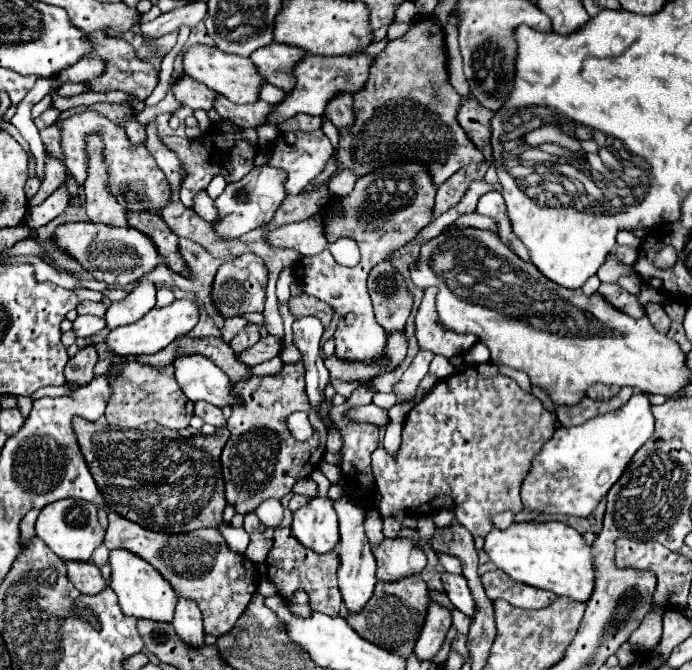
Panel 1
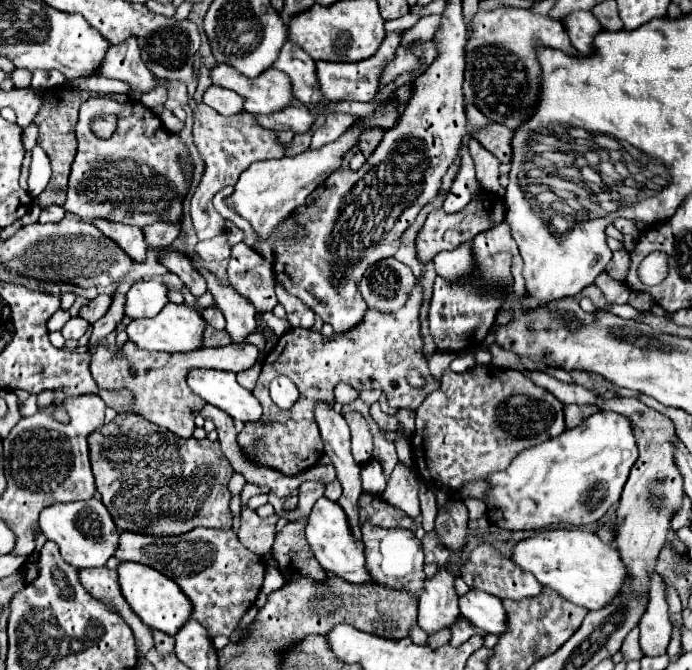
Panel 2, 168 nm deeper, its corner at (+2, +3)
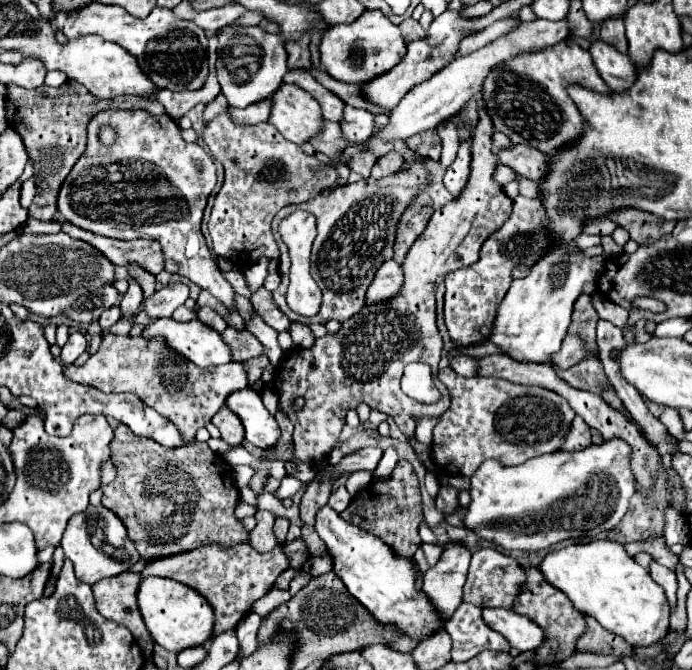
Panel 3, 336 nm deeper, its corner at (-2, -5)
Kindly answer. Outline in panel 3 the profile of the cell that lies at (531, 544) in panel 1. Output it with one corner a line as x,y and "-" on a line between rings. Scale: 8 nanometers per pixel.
610,539
592,543
576,543
550,551
538,565
550,585
570,597
574,609
594,617
604,629
624,637
634,649
654,645
666,637
670,625
670,607
660,585
640,567
624,547

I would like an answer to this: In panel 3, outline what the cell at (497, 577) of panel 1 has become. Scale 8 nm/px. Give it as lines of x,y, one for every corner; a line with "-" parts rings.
494,547
480,549
472,555
468,579
464,585
464,601
478,607
502,607
512,609
514,599
520,595
522,585
526,585
526,571
518,565
516,559
498,553

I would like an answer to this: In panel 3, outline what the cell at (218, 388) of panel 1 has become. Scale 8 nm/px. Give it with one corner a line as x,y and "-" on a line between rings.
250,387
238,389
226,397
224,405
240,417
246,429
246,439
250,443
254,443
260,449
276,445
280,437
280,427
262,405
262,399
256,391
252,391

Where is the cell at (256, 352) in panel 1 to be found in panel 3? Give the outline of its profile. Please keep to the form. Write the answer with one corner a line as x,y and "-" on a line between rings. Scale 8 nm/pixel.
106,335
100,349
82,367
66,365
64,375
76,383
92,385
104,393
136,393
146,405
150,405
162,417
170,419
186,443
196,441
196,431
210,423
212,415
218,413
224,399
232,391
248,387
248,373
244,371
242,363
200,369
182,355
170,351
162,339
116,335

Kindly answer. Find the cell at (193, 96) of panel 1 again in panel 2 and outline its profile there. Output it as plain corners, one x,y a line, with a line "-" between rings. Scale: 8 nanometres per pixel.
212,85
206,93
204,93
204,103
210,105
212,109
216,109
220,115
238,115
244,111
244,97
236,95
230,89
222,89
218,85

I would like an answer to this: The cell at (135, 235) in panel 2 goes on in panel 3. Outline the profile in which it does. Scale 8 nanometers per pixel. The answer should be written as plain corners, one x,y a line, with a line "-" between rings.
128,267
128,271
132,271
132,277
140,283
140,287
144,291
144,297
154,293
154,285
156,285
154,275
150,275
148,271
142,271
142,267

